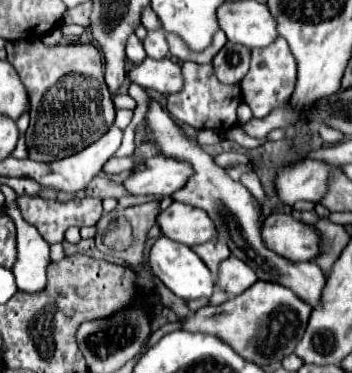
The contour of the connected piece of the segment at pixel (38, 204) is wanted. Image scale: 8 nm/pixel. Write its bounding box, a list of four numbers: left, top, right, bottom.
[17,196,103,244]

